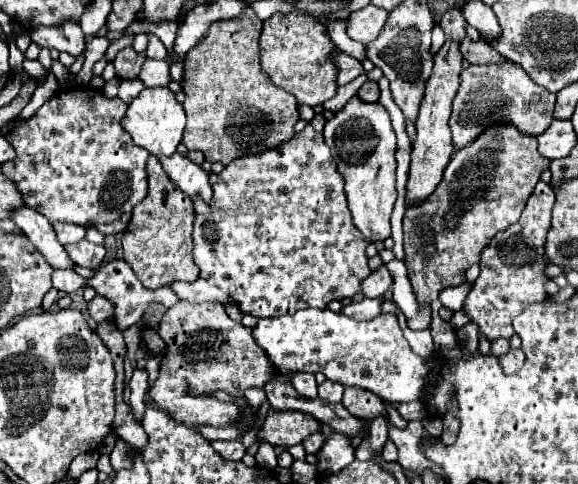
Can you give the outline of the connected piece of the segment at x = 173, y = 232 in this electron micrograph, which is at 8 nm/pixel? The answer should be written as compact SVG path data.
M155 156L147 160L147 196L133 208L133 218L123 234L123 260L131 266L145 288L161 288L173 280L193 282L199 278L199 268L193 262L193 222L195 208L179 188L173 188L169 176Z

